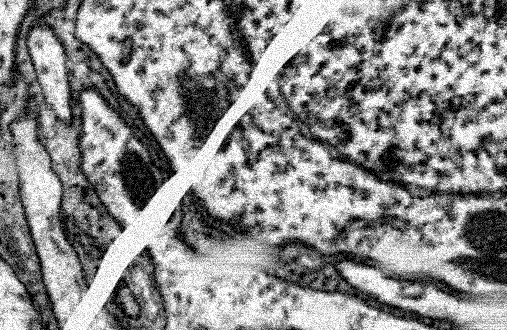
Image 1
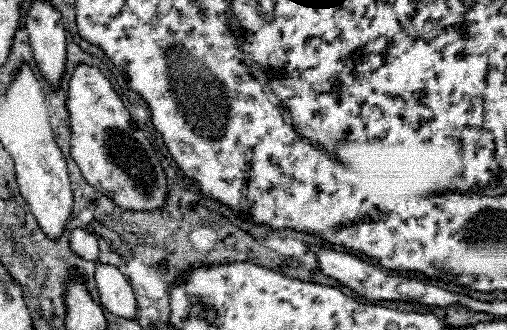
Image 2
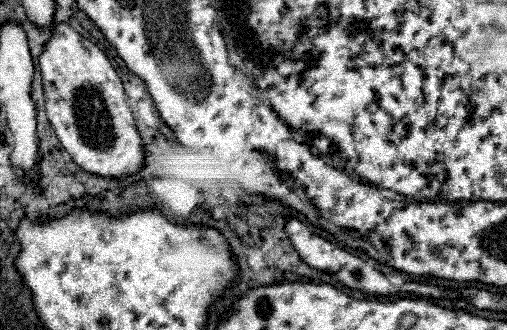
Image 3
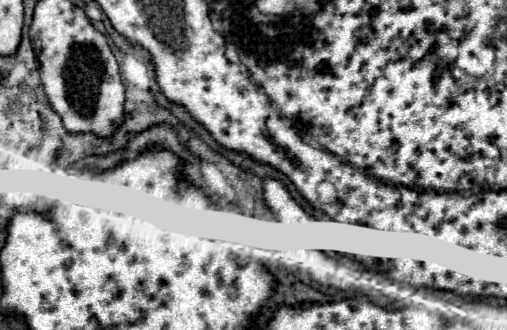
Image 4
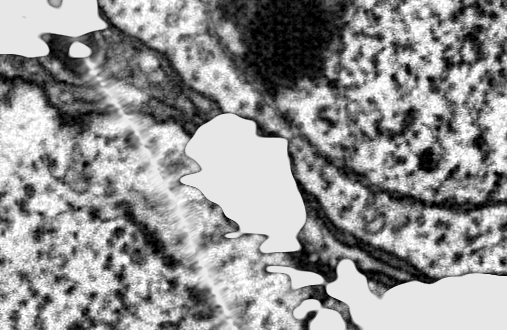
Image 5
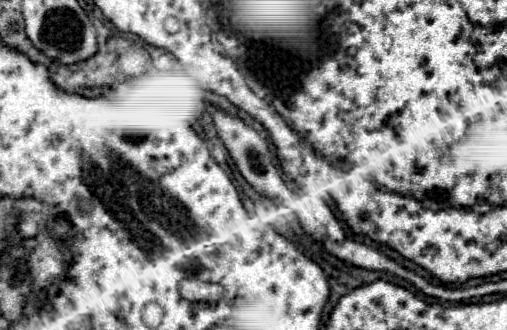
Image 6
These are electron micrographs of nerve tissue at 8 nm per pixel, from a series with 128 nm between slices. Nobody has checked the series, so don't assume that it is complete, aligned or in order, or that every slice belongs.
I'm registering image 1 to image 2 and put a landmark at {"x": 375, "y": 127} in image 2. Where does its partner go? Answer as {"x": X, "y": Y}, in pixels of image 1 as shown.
{"x": 379, "y": 130}

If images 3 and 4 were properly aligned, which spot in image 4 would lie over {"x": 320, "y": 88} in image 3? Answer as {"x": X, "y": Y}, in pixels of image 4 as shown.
{"x": 317, "y": 79}

